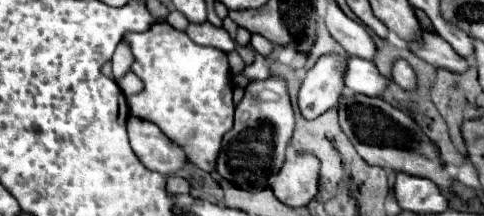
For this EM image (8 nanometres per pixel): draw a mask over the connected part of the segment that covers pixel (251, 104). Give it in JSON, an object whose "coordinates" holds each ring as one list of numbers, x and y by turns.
{"coordinates":[[269,74,265,80,251,80,235,108,235,126,223,138,217,172,243,190,263,190,269,184,269,176,285,162,285,148,291,140,293,126,295,118,285,78]]}

